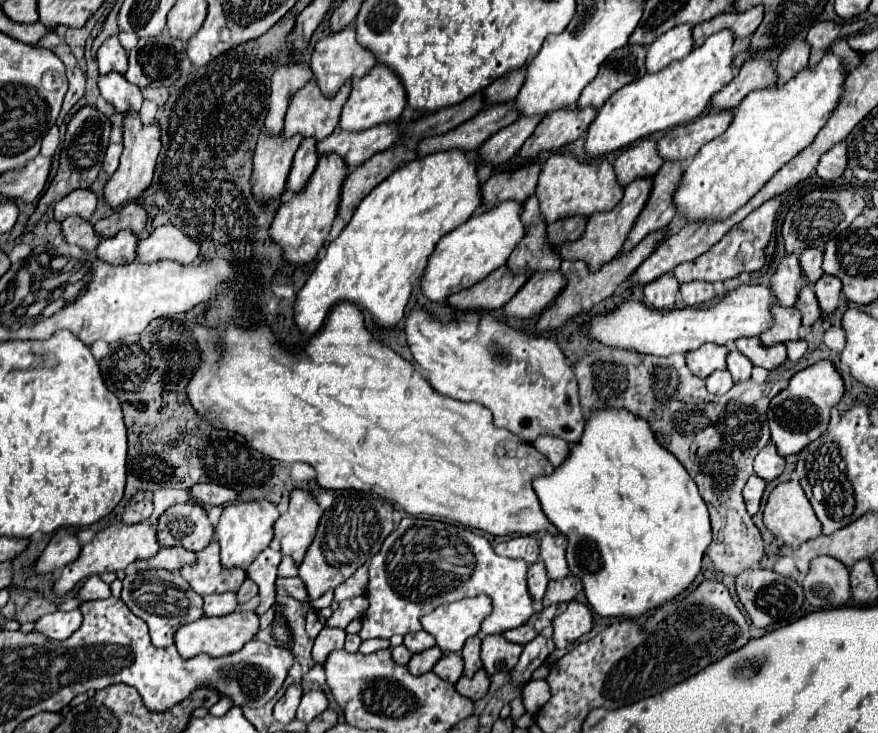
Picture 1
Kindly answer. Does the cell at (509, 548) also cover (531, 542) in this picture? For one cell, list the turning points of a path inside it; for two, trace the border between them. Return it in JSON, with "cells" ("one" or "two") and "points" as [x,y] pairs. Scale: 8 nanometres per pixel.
{"cells":"one","points":[[514,545]]}

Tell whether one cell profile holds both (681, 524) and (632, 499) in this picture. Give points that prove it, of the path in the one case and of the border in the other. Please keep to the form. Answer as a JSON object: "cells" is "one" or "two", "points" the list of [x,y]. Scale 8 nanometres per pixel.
{"cells":"one","points":[[678,522]]}

